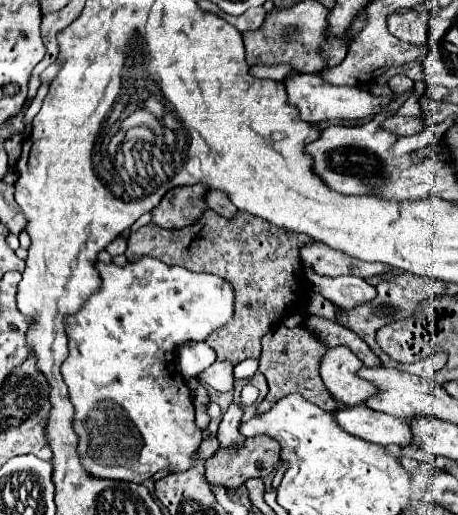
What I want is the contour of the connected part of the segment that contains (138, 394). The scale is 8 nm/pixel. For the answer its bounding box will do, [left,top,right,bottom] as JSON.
[61,258,235,482]

